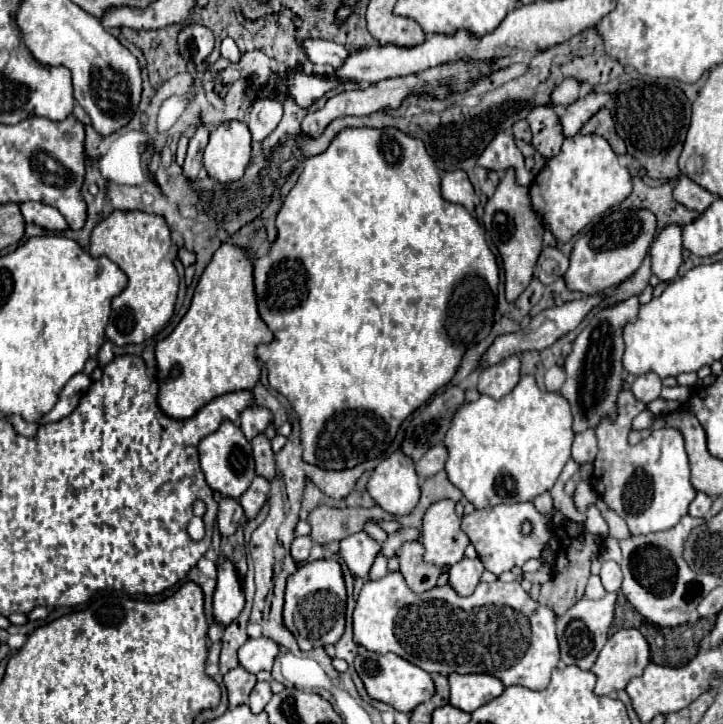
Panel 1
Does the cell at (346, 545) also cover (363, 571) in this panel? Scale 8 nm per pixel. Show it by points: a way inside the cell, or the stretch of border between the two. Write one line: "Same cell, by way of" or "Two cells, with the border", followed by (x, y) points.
Same cell, by way of (356, 558)

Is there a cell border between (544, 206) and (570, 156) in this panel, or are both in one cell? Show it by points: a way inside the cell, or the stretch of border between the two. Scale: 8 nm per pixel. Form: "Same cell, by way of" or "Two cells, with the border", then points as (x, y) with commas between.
Same cell, by way of (552, 187)

